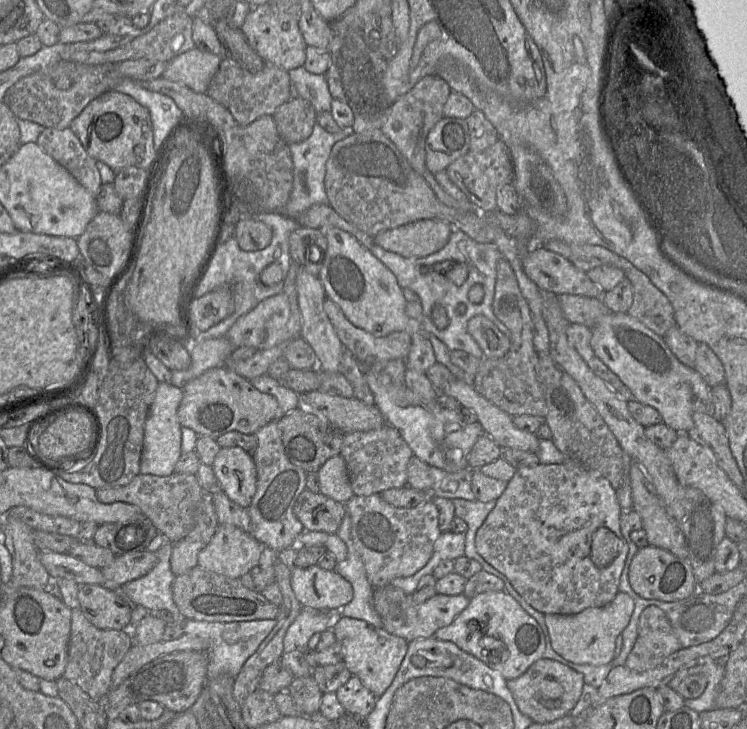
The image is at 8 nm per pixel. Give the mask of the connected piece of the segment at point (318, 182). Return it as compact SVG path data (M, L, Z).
M316 122L313 132L308 139L300 143L289 144L293 162L293 188L289 200L283 207L283 210L273 212L279 212L285 216L296 219L313 205L329 204L324 185L326 163L335 143L352 134L354 134L352 127L342 128L337 133L329 133Z

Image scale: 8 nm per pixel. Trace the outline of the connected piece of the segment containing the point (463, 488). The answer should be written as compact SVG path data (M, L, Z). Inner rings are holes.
M430 466L433 479L430 496L447 499L476 500L471 489L471 468L467 467L455 473L449 473L434 466Z

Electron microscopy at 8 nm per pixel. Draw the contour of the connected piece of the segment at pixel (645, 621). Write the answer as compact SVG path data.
M648 606L639 617L637 639L624 666L637 672L651 670L680 649L665 613L656 606Z

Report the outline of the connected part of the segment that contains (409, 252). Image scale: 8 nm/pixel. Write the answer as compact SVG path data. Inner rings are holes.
M425 219L381 232L374 237L374 242L403 257L422 258L441 250L453 230L449 222Z

